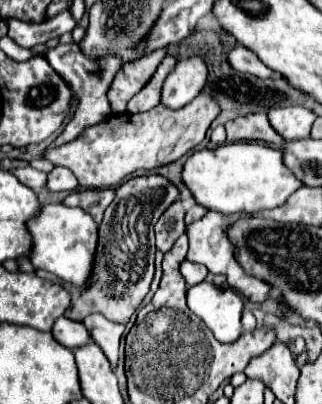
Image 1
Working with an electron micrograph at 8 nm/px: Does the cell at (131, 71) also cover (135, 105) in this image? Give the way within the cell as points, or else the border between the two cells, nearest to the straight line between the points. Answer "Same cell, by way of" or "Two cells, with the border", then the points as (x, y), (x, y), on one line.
Two cells, with the border (127, 111), (126, 106), (128, 102), (148, 83), (160, 62), (167, 55)

